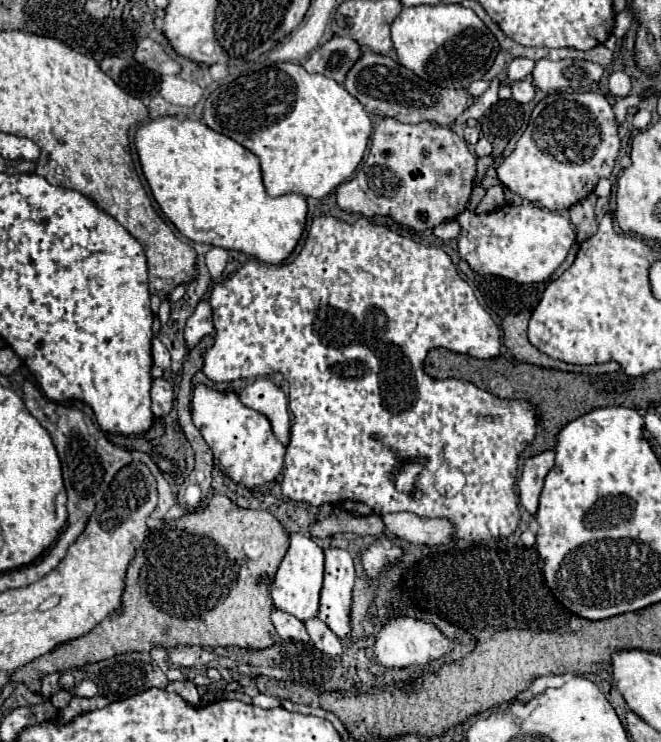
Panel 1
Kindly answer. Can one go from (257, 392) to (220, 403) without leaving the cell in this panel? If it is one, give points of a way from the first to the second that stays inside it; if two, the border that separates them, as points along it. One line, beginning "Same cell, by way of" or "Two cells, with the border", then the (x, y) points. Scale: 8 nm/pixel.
Two cells, with the border (237, 393), (241, 404), (267, 417), (267, 420), (271, 423), (273, 434), (280, 443), (283, 443)

